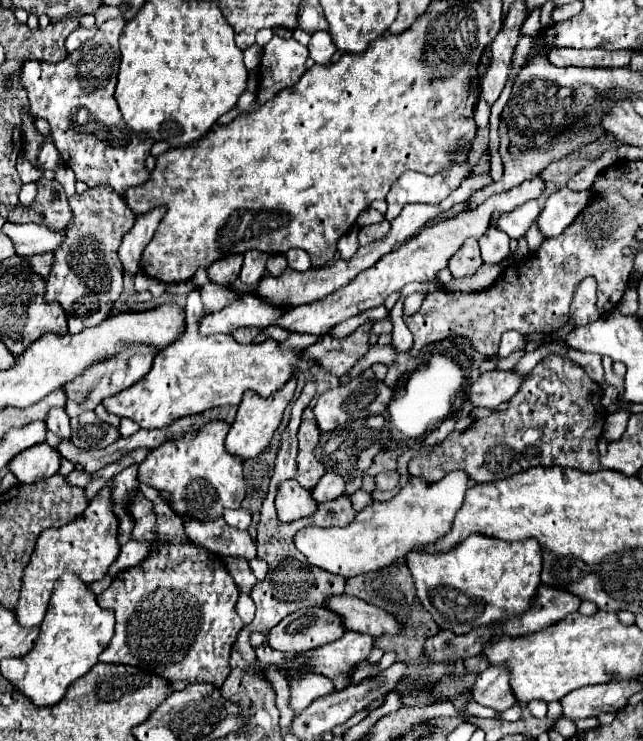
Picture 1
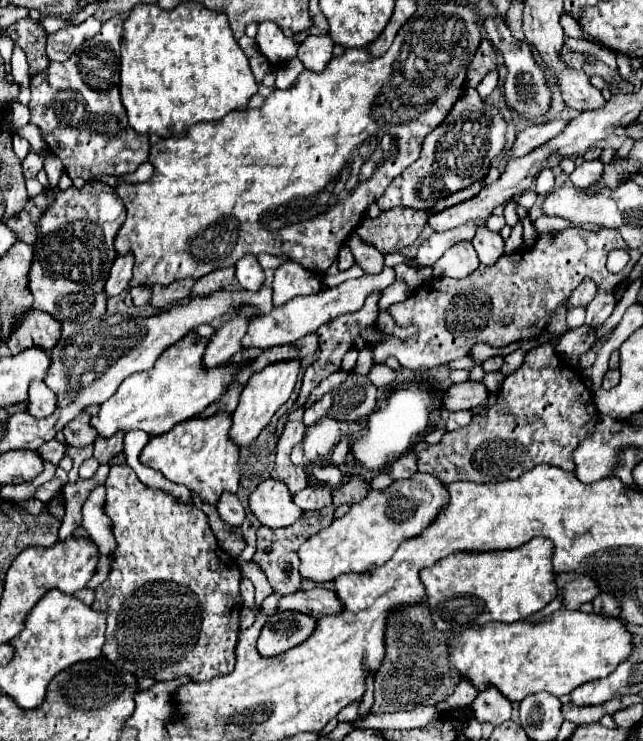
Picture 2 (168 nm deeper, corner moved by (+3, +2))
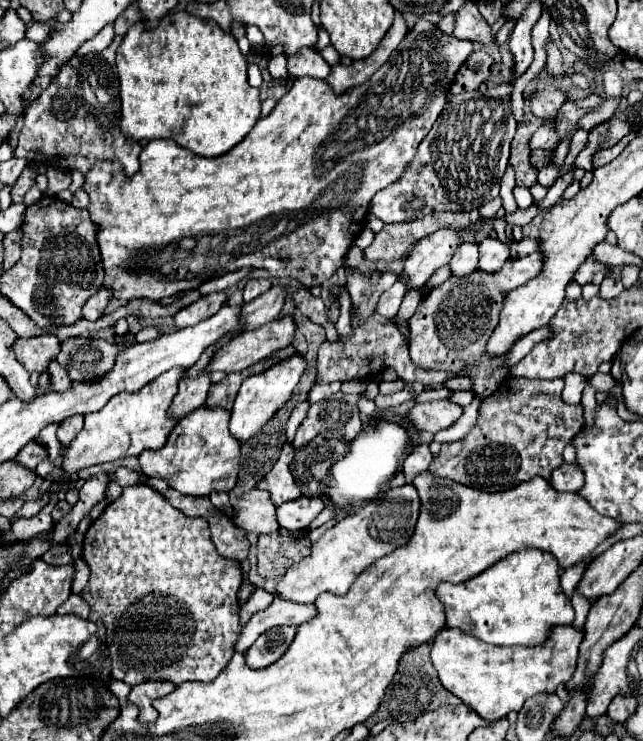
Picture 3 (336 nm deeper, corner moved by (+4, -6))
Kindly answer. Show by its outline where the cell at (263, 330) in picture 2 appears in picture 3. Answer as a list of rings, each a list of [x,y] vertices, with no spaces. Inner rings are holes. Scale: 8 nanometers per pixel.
[[[284,315],[282,319],[270,321],[256,331],[242,333],[234,337],[228,345],[224,345],[212,359],[210,371],[242,371],[266,357],[274,351],[292,345],[294,331],[298,323],[292,315]]]

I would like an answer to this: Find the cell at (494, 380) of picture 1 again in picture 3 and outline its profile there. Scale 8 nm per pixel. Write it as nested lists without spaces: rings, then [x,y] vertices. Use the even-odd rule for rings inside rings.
[[[430,401],[430,403],[420,403],[416,407],[410,409],[408,419],[416,425],[416,429],[420,431],[428,431],[428,433],[438,433],[446,427],[450,427],[452,423],[456,423],[456,419],[462,415],[464,407],[454,403],[454,401]]]

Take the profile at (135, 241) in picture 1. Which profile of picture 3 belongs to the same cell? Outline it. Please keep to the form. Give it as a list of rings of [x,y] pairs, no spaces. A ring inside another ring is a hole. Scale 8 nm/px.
[[[106,287],[98,289],[98,293],[94,297],[90,297],[90,301],[86,301],[86,305],[84,305],[84,319],[92,319],[94,321],[94,319],[102,317],[110,299],[112,299],[112,291],[110,289],[106,289]]]

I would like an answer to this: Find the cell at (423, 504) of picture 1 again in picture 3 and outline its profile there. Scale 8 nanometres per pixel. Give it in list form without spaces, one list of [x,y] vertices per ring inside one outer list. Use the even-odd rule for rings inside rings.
[[[402,485],[382,493],[378,499],[346,515],[332,529],[328,529],[312,545],[312,553],[286,571],[284,579],[276,585],[278,595],[296,603],[314,603],[324,591],[346,595],[362,571],[366,571],[380,557],[408,543],[414,533],[418,513],[420,497],[414,485]]]

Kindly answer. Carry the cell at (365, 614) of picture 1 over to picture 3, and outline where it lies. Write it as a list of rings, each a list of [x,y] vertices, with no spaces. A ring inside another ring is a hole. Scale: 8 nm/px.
[[[276,597],[264,611],[258,611],[252,615],[252,619],[242,627],[240,637],[238,637],[238,645],[236,651],[246,651],[264,631],[278,627],[278,625],[302,625],[306,621],[310,621],[312,617],[316,617],[316,605],[302,605],[302,603],[294,603],[282,597]]]

